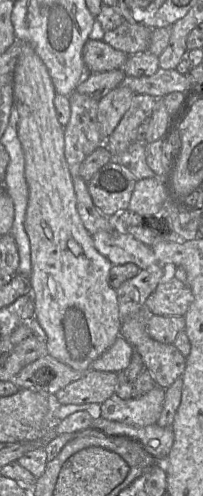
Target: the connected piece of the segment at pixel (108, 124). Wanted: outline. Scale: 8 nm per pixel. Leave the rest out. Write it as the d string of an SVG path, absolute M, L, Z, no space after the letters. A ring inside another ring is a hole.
M119 85L98 101L97 119L104 139L111 135L129 109L134 94L128 87Z

